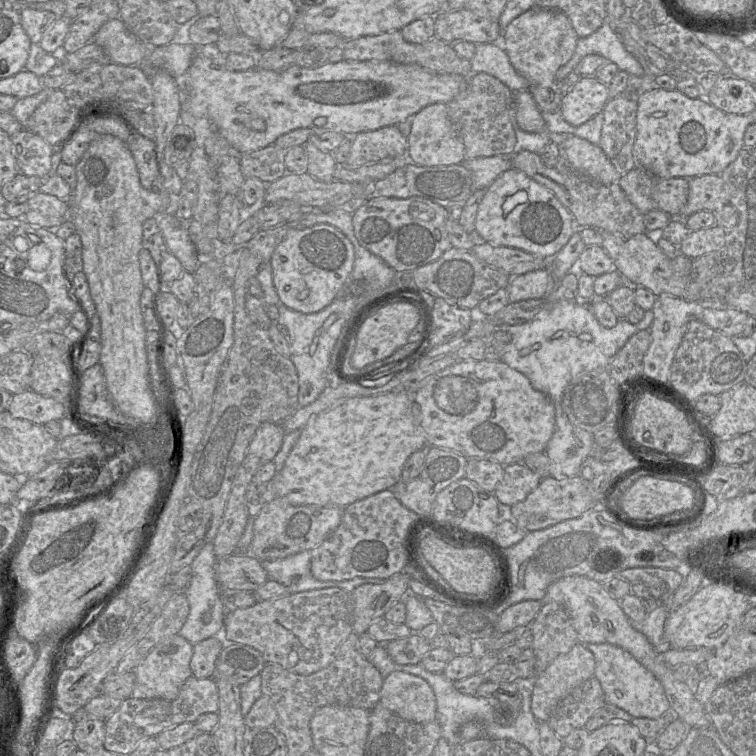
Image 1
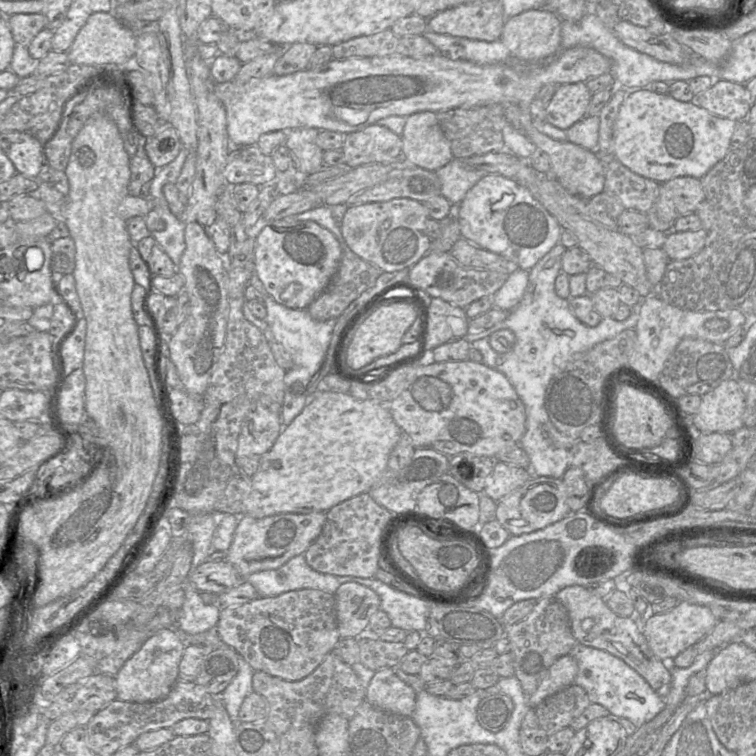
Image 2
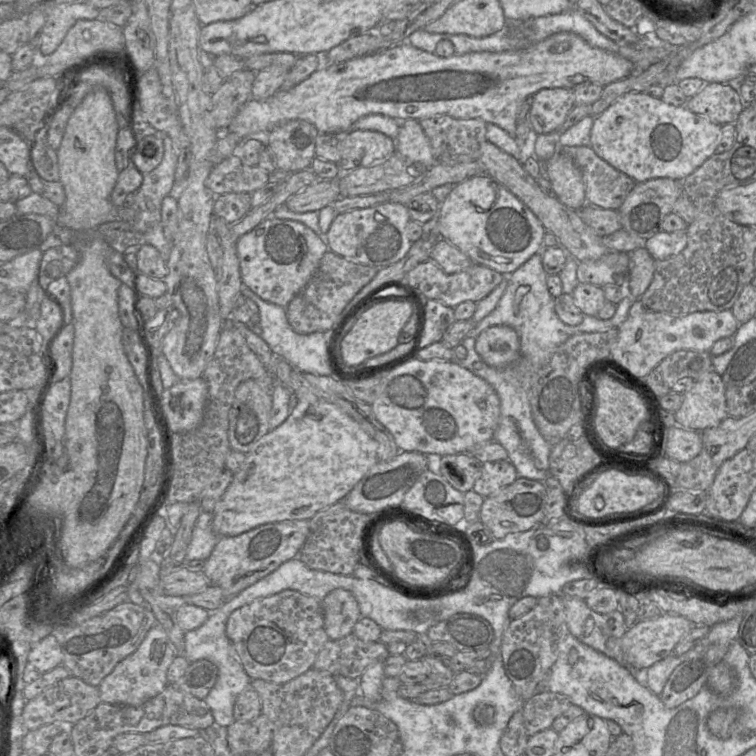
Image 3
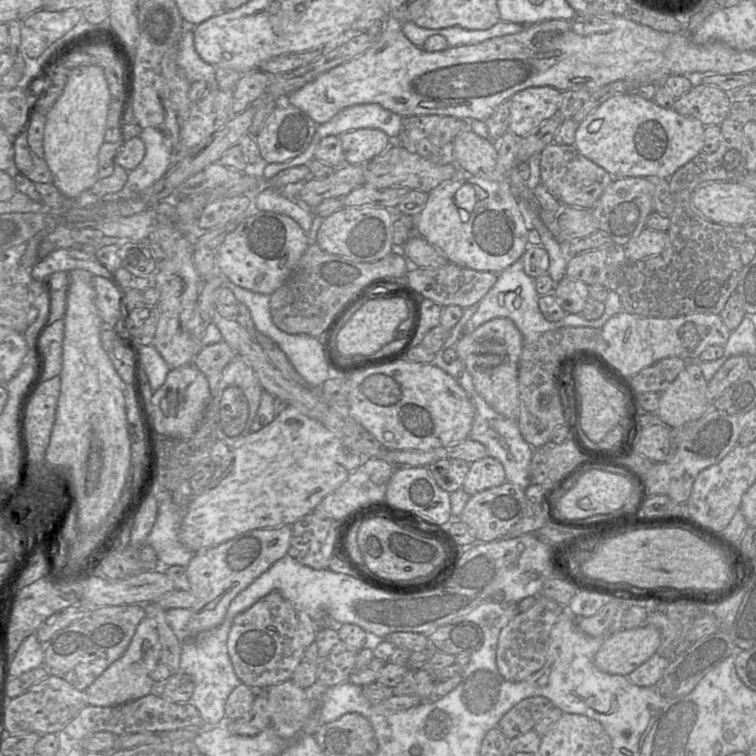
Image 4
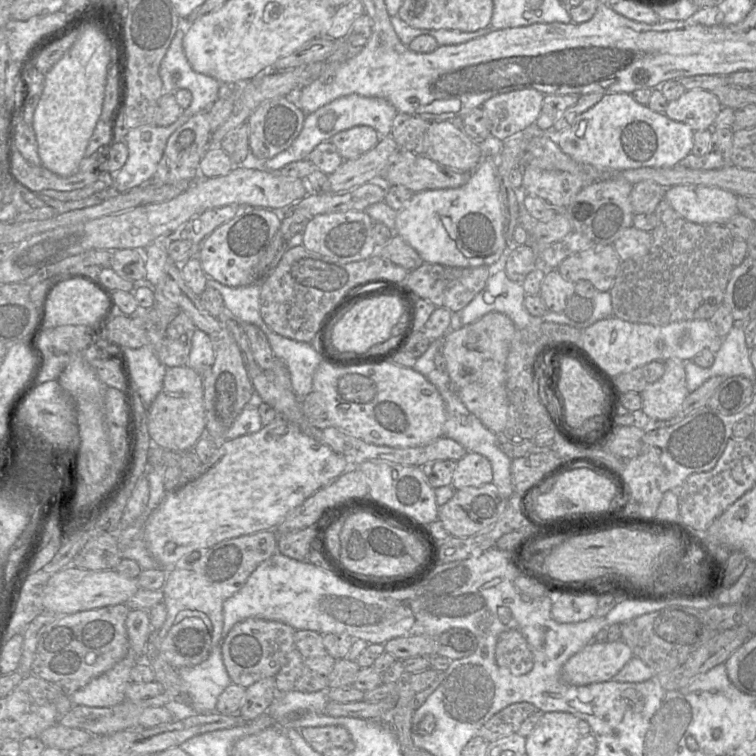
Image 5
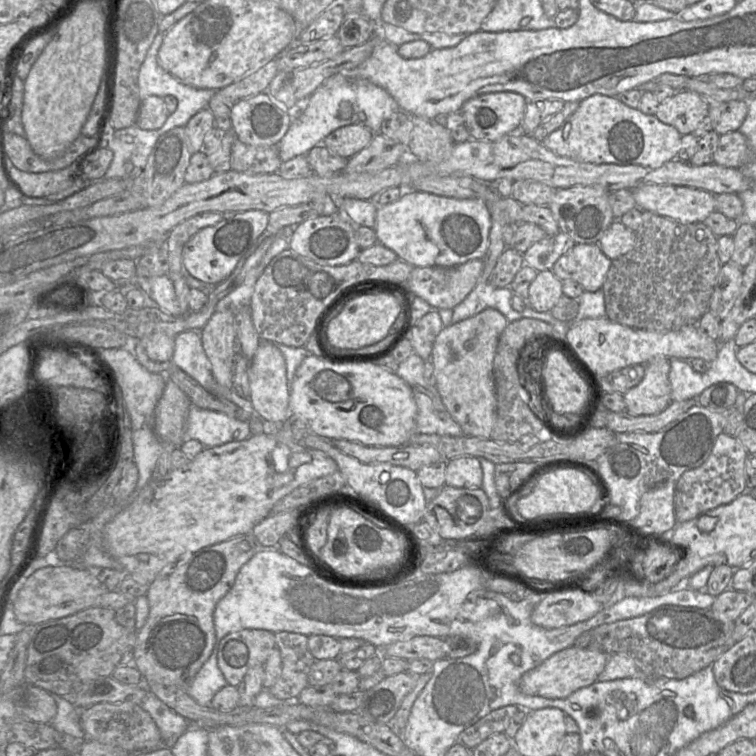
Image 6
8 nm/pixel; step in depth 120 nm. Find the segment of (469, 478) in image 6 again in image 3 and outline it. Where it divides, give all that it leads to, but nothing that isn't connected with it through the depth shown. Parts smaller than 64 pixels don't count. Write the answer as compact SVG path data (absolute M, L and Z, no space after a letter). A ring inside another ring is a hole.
M509 460L485 462L481 475L473 486L473 491L485 499L509 486L518 478L516 468Z

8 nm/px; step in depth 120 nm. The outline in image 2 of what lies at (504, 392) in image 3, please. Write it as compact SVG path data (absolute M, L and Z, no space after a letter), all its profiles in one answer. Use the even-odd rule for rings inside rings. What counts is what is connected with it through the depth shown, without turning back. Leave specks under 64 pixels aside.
M558 243L529 270L526 292L504 321L478 333L468 333L464 337L472 347L481 352L481 363L508 378L523 402L526 431L520 440L520 446L530 458L530 465L526 470L532 476L539 477L562 478L571 466L571 448L579 440L560 433L548 418L544 398L550 380L566 367L574 355L614 338L623 330L634 329L639 319L639 309L634 309L630 319L623 324L618 324L612 317L603 317L596 326L587 326L579 321L572 313L568 300L558 296L555 291L555 280L562 272L562 255L566 249ZM500 329L510 329L516 336L513 348L506 353L496 352L489 344L488 337Z

